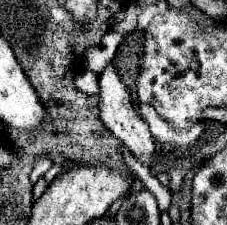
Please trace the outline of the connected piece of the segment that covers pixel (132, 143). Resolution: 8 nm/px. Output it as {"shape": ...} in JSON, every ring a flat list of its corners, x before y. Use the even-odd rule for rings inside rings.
{"shape":[[108,66,108,70,104,70,100,74,100,120,102,124,144,164,150,166,154,160,154,138,148,130,148,124,144,122,144,118,140,118,140,114,136,112,136,106,132,102,132,94,130,90,122,84,122,80,118,78,114,66]]}

